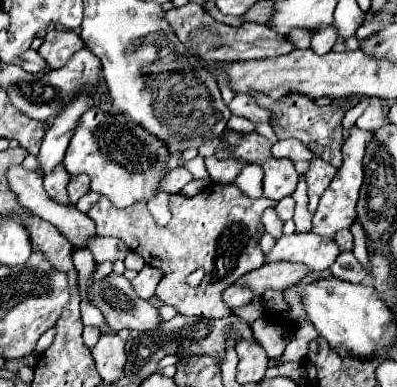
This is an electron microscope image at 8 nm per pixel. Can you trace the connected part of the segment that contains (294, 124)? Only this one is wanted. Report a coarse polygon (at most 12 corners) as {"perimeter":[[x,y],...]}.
{"perimeter":[[290,93],[252,95],[272,111],[278,139],[300,139],[316,157],[342,165],[342,117],[360,101],[318,107]]}

